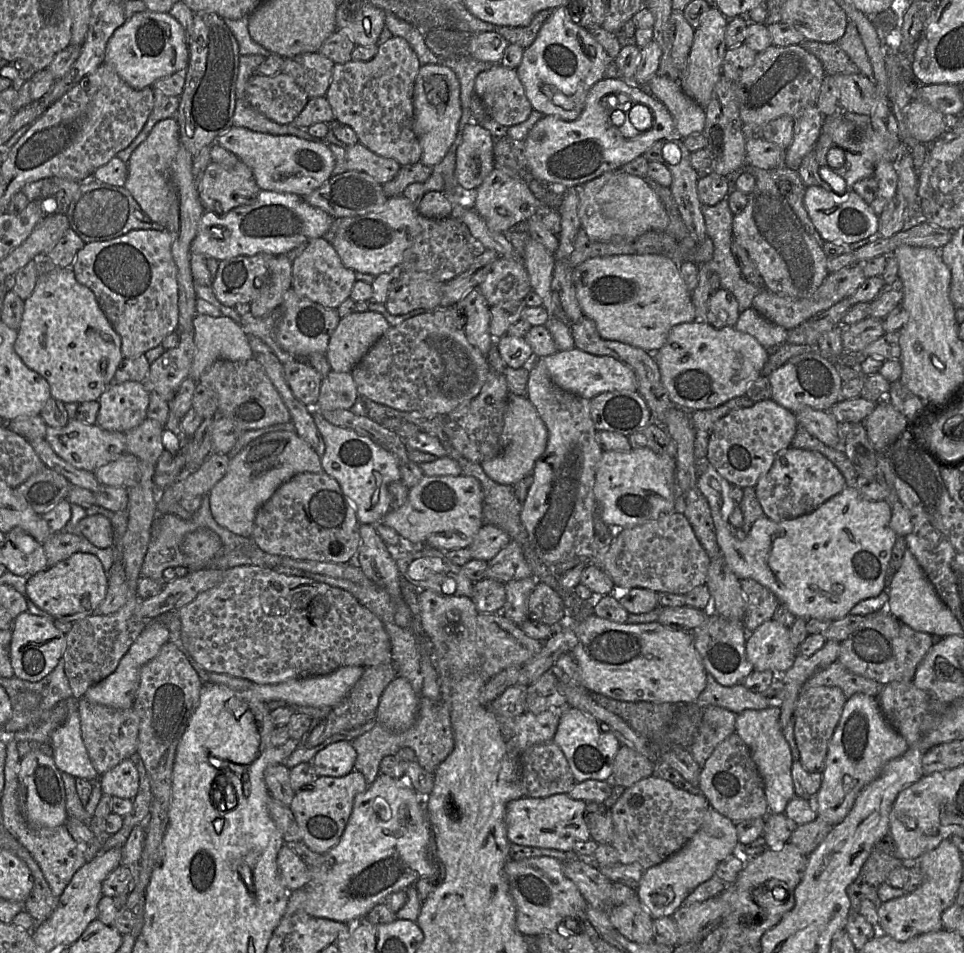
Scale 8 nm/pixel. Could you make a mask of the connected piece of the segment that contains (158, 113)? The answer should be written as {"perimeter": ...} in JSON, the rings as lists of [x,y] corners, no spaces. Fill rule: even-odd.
{"perimeter":[[[153,89],[154,106],[151,114],[148,117],[143,129],[134,139],[134,141],[124,150],[118,152],[116,157],[127,163],[132,152],[148,137],[153,127],[160,121],[165,119],[176,120],[176,115],[179,107],[179,97],[165,96],[159,90]]]}

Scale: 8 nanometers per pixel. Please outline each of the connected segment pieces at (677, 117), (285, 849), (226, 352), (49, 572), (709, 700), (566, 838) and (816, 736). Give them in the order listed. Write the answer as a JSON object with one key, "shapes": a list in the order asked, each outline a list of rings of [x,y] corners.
{"shapes":[[[[656,74],[644,88],[666,106],[681,138],[703,132],[706,121],[705,109],[685,94],[678,81]]],[[[286,844],[278,852],[277,865],[288,893],[309,883],[311,868]]],[[[195,314],[193,319],[194,356],[189,377],[199,382],[202,374],[219,359],[237,361],[252,358],[248,335],[240,323],[230,317]]],[[[75,552],[67,559],[27,577],[26,591],[32,602],[61,621],[75,622],[95,613],[108,589],[108,575],[94,554]]],[[[708,672],[706,673],[706,687],[695,702],[700,707],[715,705],[736,714],[747,709],[759,710],[768,707],[761,693],[753,692],[742,684],[723,686]]],[[[567,793],[513,800],[508,803],[505,813],[507,837],[511,843],[522,846],[573,851],[575,843],[591,838],[585,820],[586,806],[586,801],[573,799]]],[[[836,686],[801,689],[793,714],[794,738],[800,754],[799,761],[809,774],[822,774],[825,767],[828,744],[838,725],[846,700],[847,698],[843,691]]]]}

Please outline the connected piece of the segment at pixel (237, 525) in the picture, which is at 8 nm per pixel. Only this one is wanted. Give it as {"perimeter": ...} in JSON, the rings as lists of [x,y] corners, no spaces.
{"perimeter":[[[296,432],[264,434],[230,459],[226,475],[209,492],[211,512],[220,526],[236,535],[251,537],[258,509],[283,483],[299,473],[322,471],[318,453]]]}

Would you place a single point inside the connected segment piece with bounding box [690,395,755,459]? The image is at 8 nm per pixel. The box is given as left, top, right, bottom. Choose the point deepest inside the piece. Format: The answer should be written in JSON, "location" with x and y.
{"location":[703,420]}

